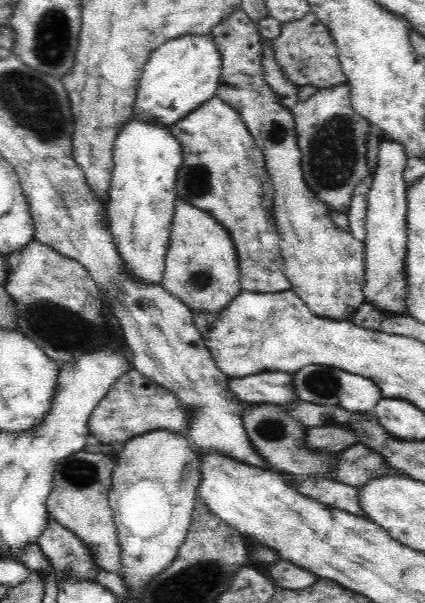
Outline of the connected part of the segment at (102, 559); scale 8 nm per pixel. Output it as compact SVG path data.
M75 452L62 459L54 471L54 486L47 498L47 509L58 524L70 529L90 549L94 562L108 572L123 567L117 526L109 504L113 468L116 461L104 454Z

